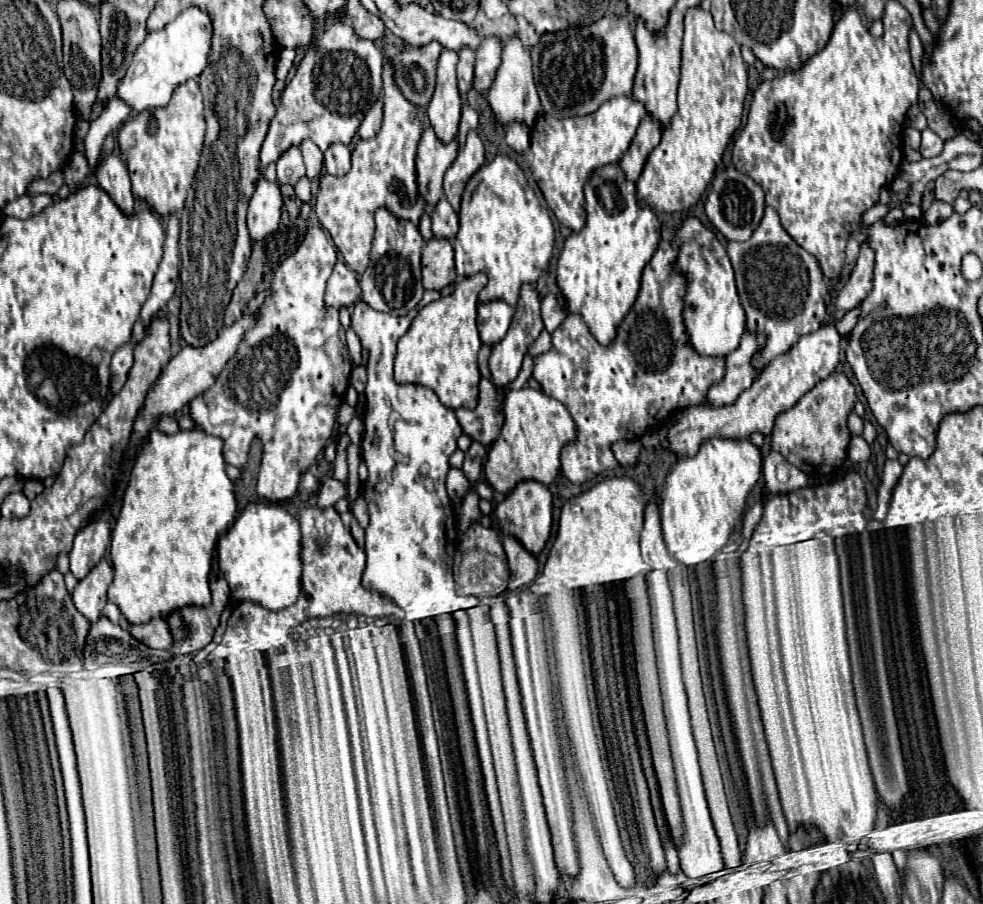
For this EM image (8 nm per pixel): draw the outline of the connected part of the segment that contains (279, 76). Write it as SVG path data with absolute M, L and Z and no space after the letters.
M283 48L275 63L275 76L277 80L284 81L293 66L296 52L294 49Z

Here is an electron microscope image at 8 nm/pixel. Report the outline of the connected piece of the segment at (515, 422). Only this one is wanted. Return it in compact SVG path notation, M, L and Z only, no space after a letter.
M522 387L504 395L504 415L504 427L492 443L484 465L488 483L498 493L508 493L516 483L526 479L550 485L560 473L560 449L576 437L576 427L568 409L542 391Z

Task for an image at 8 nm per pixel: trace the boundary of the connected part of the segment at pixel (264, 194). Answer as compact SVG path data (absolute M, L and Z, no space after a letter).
M260 179L254 189L254 195L250 197L246 215L246 225L252 241L262 241L266 235L278 229L280 209L282 209L280 187L276 183Z

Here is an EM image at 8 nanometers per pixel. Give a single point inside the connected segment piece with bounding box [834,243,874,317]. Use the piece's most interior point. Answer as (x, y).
(856, 289)

